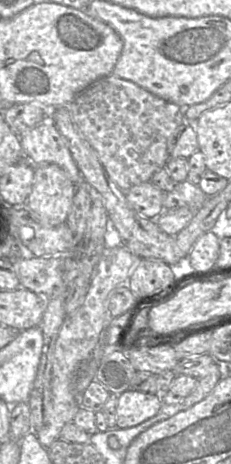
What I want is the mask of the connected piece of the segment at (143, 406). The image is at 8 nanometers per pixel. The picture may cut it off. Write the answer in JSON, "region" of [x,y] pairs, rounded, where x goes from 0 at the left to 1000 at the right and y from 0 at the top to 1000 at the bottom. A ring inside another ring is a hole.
{"region":[[[554,838],[506,853],[502,920],[602,916],[693,888],[697,853]]]}

